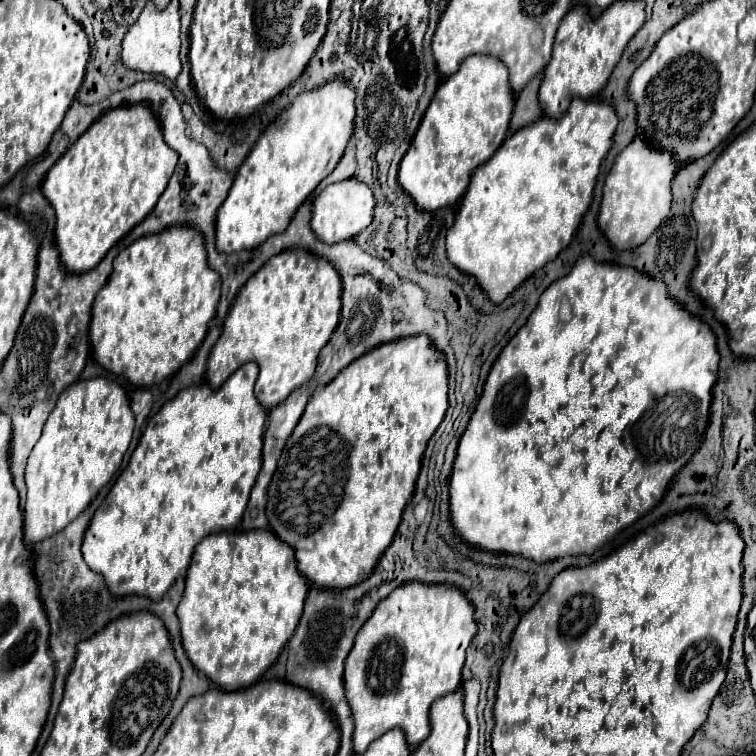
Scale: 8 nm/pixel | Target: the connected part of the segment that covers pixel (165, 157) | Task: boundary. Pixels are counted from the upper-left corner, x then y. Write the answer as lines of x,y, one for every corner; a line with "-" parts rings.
122,105
106,111
56,161
42,183
42,195
56,213
56,249
70,273
94,269
108,249
136,227
164,193
178,153
164,143
158,121
142,105

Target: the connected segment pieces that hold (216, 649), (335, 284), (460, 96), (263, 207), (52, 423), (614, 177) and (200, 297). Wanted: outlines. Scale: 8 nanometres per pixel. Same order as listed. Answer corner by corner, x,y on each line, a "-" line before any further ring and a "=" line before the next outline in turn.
256,529
240,533
210,533
194,549
194,557
186,573
184,597
176,609
184,651
192,665
222,689
246,689
254,685
278,659
282,647
288,643
302,617
306,595
308,583
296,567
294,549
290,549
284,541
278,541
272,531
=
288,249
272,257
236,295
222,335
208,359
208,385
218,389
238,365
254,361
260,367
256,399
264,409
282,403
316,371
318,353
330,341
340,317
340,275
332,263
304,249
=
492,55
468,57
452,77
444,79
438,85
438,91
430,107
426,109
422,123
412,139
412,145
402,157
402,163
398,169
398,183
414,199
418,209
430,211
430,209
448,207
458,203
464,197
466,187
470,183
472,169
486,163
494,155
494,151
502,145
508,133
512,107
514,107
514,95
508,85
508,69
500,59
=
340,77
334,79
318,89
300,93
292,105
276,119
272,121
264,133
260,135
258,143
250,151
250,155
244,159
244,163
238,169
238,175
234,177
234,183
230,187
230,193
226,201
220,205
216,215
216,249
220,253
234,253
244,249
254,249
262,245
270,235
282,233
296,209
304,203
304,199
318,187
318,183
330,175
340,161
346,143
352,135
354,127
354,89
=
102,377
76,381
60,395
26,465
26,543
38,543
52,537
90,505
98,491
120,469
132,431
134,413
118,383
=
638,135
614,161
606,183
598,213
598,227
608,245
616,251
626,251
642,245
670,213
670,183
676,175
676,159
670,151
656,149
642,135
=
174,225
128,245
116,259
114,271
100,289
90,317
90,347
94,359
108,371
126,377
136,387
150,387
176,373
200,347
220,299
220,277
208,267
204,237
188,225

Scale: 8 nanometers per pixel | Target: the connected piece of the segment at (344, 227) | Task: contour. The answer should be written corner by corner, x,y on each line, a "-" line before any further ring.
356,179
338,181
338,183
328,185
320,195
316,195
312,203
312,231
324,243
346,241
358,235
360,231
364,231
372,223
372,215
374,215
372,191

